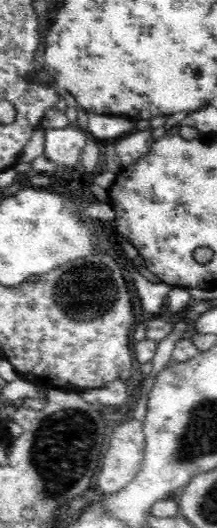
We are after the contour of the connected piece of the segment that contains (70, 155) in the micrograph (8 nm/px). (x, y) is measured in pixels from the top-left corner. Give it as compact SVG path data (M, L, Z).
M74 126L61 130L45 130L43 155L57 163L57 166L79 167L81 151L89 134Z

